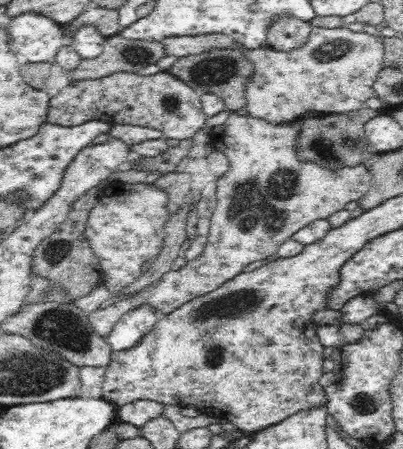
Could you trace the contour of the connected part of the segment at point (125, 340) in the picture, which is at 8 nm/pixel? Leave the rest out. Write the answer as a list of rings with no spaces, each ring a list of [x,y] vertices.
[[[139,304],[128,314],[122,315],[120,322],[116,322],[110,334],[106,335],[106,340],[114,351],[134,348],[150,332],[159,317],[154,307]]]

